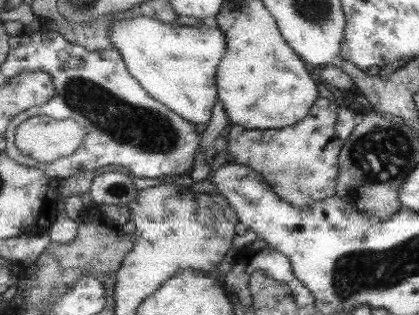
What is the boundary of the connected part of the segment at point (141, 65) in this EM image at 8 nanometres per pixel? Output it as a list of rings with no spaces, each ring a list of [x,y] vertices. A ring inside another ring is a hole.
[[[126,17],[112,19],[110,25],[110,40],[112,47],[116,48],[126,67],[134,79],[141,83],[141,86],[158,100],[170,108],[170,111],[177,112],[189,123],[206,126],[213,118],[213,109],[217,105],[217,67],[226,53],[226,35],[217,25],[206,23],[206,25],[185,26],[177,23],[162,23],[161,20],[152,17]]]

